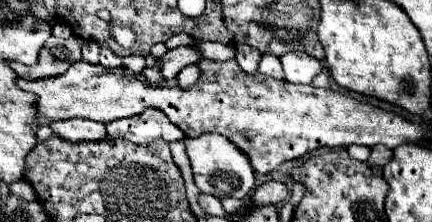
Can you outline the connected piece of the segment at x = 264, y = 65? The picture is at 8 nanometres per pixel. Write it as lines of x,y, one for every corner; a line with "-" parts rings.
263,55
261,59
261,65
259,65
259,71
267,77
273,77
273,79
279,79
283,81
285,75
283,75
283,67
281,67
281,61
273,55

